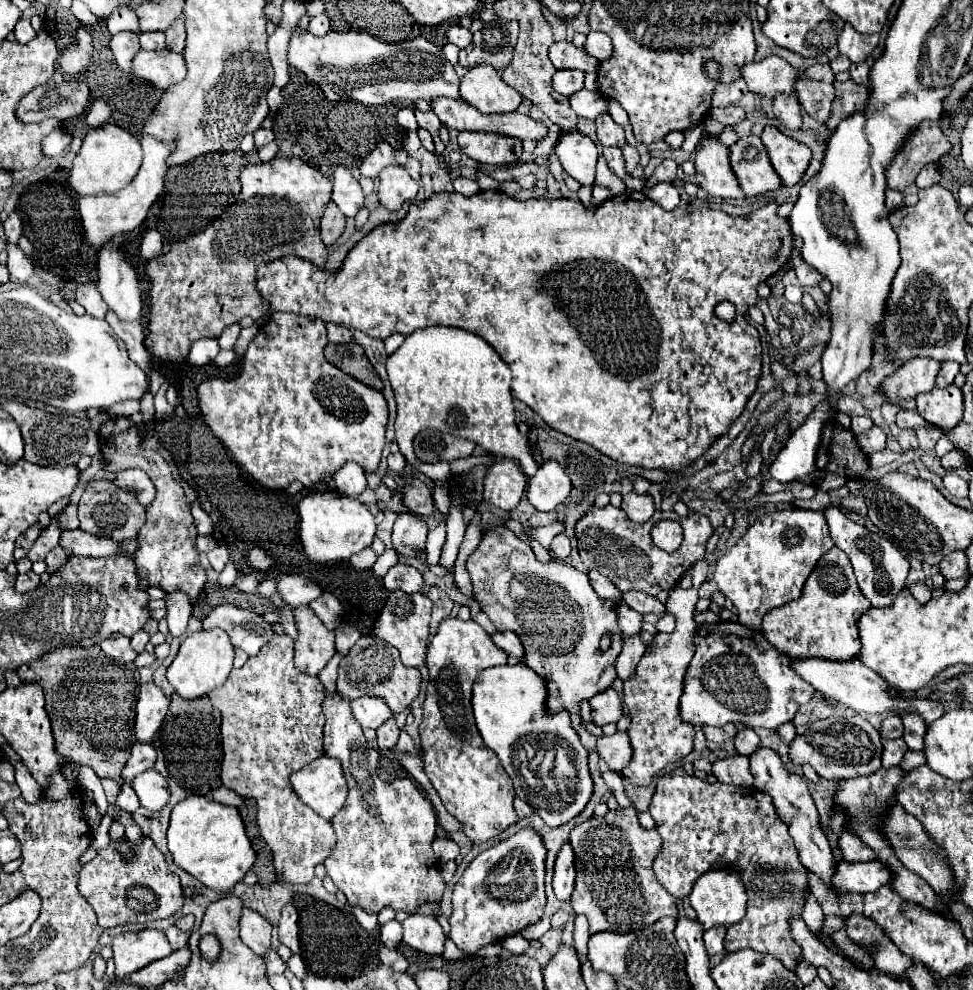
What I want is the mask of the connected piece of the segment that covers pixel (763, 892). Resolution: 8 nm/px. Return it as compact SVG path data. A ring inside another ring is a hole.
M671 772L659 778L653 802L649 806L649 814L653 816L657 824L657 832L663 838L663 850L657 856L657 862L653 864L653 870L659 878L659 882L667 888L667 892L675 898L689 896L693 882L707 870L713 868L735 868L743 870L743 882L747 888L747 914L741 922L727 928L725 938L725 950L737 952L737 950L757 950L763 954L771 954L779 958L789 970L795 970L797 962L801 960L801 950L797 950L797 944L793 942L789 934L789 914L801 914L803 908L803 890L807 890L807 870L799 862L797 848L793 846L793 838L789 836L785 824L781 818L777 818L777 812L773 810L773 804L769 802L767 794L761 794L757 788L737 788L727 786L721 782L709 784L699 780L697 776L689 776L685 772Z

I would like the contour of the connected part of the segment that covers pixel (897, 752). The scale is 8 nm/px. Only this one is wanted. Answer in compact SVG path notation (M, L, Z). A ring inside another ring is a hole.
M901 738L899 740L885 740L883 742L883 756L881 756L883 768L899 766L905 750L907 750L907 746L905 746L905 742Z

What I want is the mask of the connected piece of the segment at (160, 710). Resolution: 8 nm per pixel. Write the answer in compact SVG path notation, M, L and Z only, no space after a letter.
M141 684L135 704L135 738L137 742L151 742L167 714L169 700L155 684Z

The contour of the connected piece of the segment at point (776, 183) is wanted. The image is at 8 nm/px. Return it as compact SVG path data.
M751 134L737 140L729 148L729 160L745 196L759 196L781 186L781 180L777 178L759 136Z

